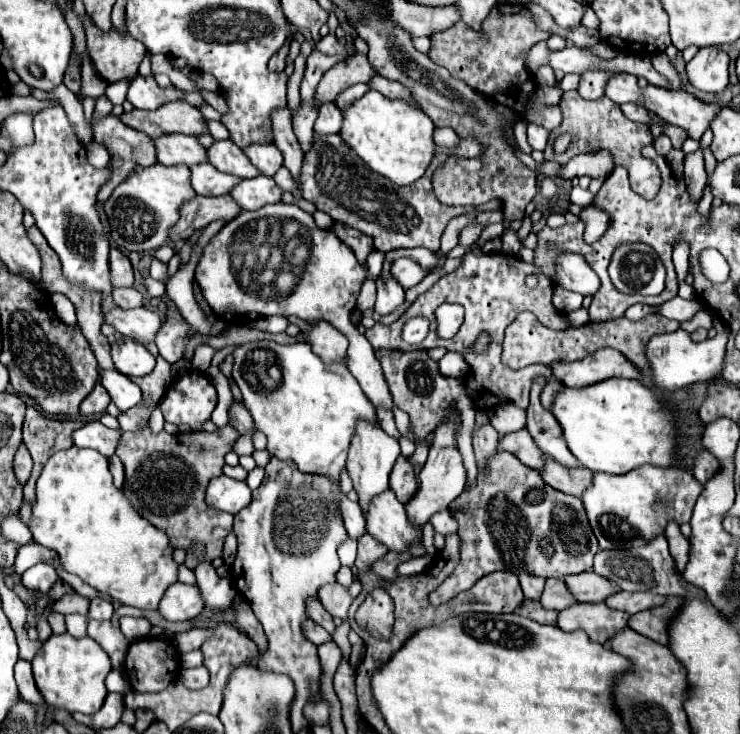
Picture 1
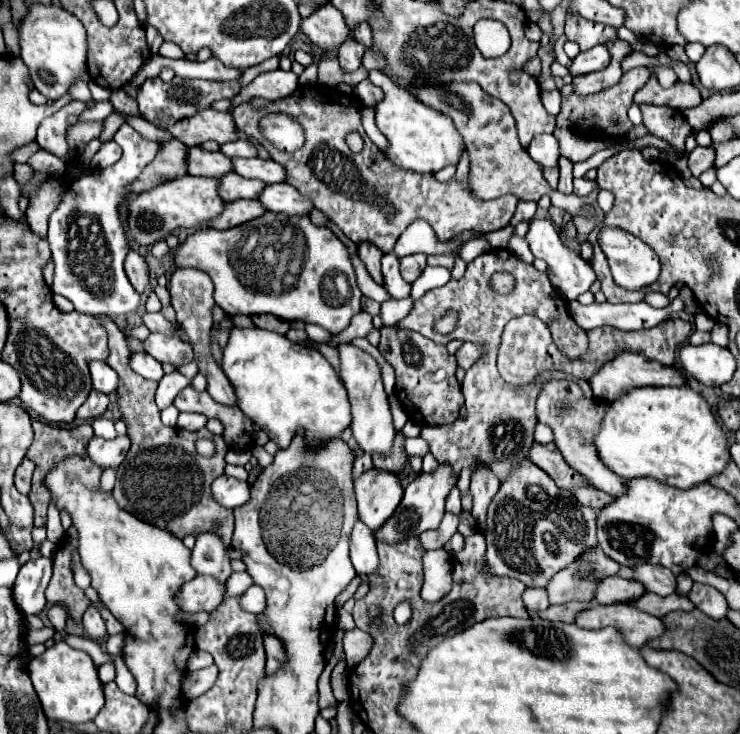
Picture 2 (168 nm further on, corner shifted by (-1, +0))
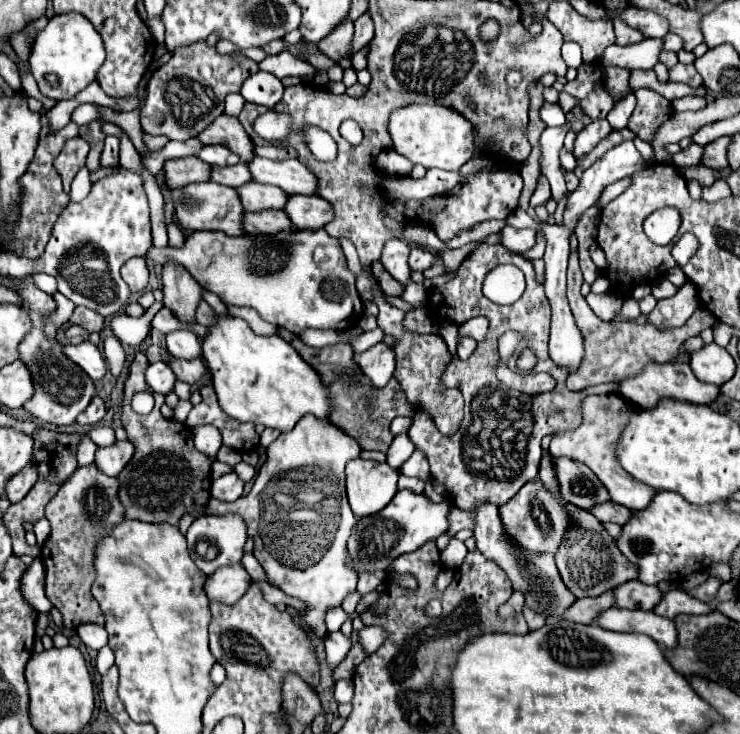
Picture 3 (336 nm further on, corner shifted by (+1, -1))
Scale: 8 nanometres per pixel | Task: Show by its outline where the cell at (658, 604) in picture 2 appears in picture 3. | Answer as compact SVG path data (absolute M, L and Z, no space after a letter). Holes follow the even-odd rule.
M682 590L666 592L664 598L660 600L660 604L654 608L654 612L658 612L658 616L664 616L670 620L676 618L678 614L708 614L710 610L712 608L706 602L700 602Z

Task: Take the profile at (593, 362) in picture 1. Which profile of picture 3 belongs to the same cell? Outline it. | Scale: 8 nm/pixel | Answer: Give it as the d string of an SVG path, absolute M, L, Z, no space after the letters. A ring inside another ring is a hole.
M668 362L668 364L648 364L638 376L624 380L618 390L620 396L628 398L630 402L638 404L640 408L656 408L656 404L662 398L672 398L672 400L682 400L682 402L692 402L692 404L702 404L708 406L710 402L714 402L720 394L720 386L714 384L706 384L700 382L694 372L690 370L688 364L684 362Z

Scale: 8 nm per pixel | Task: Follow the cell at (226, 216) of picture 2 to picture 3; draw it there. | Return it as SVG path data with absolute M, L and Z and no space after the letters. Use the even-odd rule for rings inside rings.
M262 210L246 212L244 228L248 234L278 234L278 232L296 232L292 220L282 210Z

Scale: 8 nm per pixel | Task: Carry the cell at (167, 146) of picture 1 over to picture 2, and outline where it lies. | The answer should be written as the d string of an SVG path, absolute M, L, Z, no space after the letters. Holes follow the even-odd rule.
M200 145L188 147L188 155L186 155L186 173L188 175L220 177L228 171L232 171L232 163L224 153L206 151Z

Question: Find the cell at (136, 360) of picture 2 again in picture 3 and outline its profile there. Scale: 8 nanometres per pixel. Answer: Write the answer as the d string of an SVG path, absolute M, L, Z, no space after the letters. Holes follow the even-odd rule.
M154 362L146 370L146 382L148 382L150 390L166 396L166 392L174 390L176 376L174 376L172 368L166 362Z

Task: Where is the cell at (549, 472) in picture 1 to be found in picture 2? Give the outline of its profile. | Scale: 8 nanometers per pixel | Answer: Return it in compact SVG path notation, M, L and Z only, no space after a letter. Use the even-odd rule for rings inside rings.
M584 485L584 487L576 487L572 489L572 495L576 495L576 499L582 503L582 505L590 505L592 509L602 509L606 507L608 503L612 503L612 495L596 489L596 487L590 487L590 485Z

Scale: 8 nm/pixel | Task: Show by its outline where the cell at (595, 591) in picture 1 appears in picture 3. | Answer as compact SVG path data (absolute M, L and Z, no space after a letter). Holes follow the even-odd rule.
M630 580L614 590L618 608L640 608L652 610L658 600L662 600L662 592L658 586L642 584L640 580Z

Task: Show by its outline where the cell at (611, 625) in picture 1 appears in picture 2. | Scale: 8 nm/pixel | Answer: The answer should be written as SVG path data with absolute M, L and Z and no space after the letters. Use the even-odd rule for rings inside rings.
M628 603L596 605L592 609L586 609L576 615L574 625L584 629L600 629L612 625L620 631L622 639L630 647L642 647L648 639L654 639L664 631L664 625L658 617L628 607Z

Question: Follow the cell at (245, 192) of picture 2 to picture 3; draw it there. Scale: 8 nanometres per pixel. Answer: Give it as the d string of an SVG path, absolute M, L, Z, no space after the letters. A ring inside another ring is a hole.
M248 182L238 188L242 206L246 212L260 212L260 210L284 210L286 200L290 198L278 186Z

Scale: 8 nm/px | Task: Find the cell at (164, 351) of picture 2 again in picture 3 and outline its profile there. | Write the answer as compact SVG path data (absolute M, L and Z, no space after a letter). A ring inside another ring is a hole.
M172 358L170 368L178 376L178 380L182 380L190 386L198 384L202 380L202 376L206 376L206 366L204 366L202 358L196 358L196 360L176 360L176 358Z

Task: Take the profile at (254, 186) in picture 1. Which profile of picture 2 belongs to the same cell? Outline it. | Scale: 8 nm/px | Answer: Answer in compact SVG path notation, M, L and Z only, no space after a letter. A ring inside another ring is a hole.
M270 183L260 191L258 201L266 211L274 213L288 213L288 215L300 215L310 213L312 201L300 195L292 185L288 183Z

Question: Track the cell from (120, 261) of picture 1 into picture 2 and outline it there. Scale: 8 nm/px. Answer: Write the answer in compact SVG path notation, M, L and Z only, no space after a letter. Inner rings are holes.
M130 249L126 255L126 261L124 261L124 269L126 269L126 275L128 275L132 287L138 293L142 293L148 285L148 265L142 259L142 255L138 255L134 249Z

